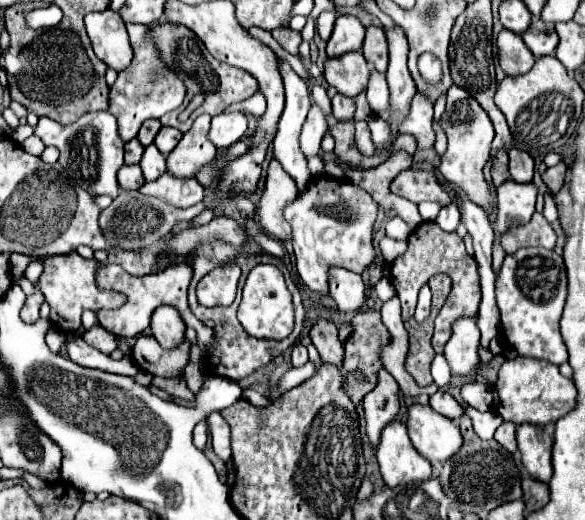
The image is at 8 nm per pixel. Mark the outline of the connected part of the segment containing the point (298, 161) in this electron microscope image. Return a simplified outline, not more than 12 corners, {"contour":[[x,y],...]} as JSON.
{"contour":[[278,56],[286,106],[274,160],[302,192],[312,180],[300,152],[300,128],[312,102],[308,84]]}

